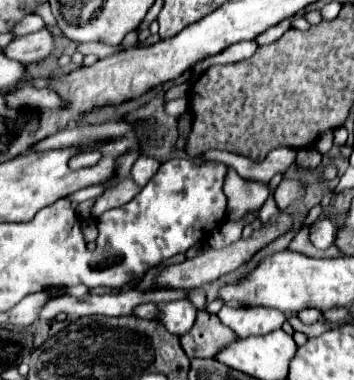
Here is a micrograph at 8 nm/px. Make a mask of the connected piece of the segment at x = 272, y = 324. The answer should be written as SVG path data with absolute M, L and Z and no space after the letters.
M226 307L226 313L222 313L222 323L230 327L238 337L244 335L266 335L270 331L276 331L286 321L286 315L280 311L268 311L264 307L250 307L244 311L236 311L232 307Z

